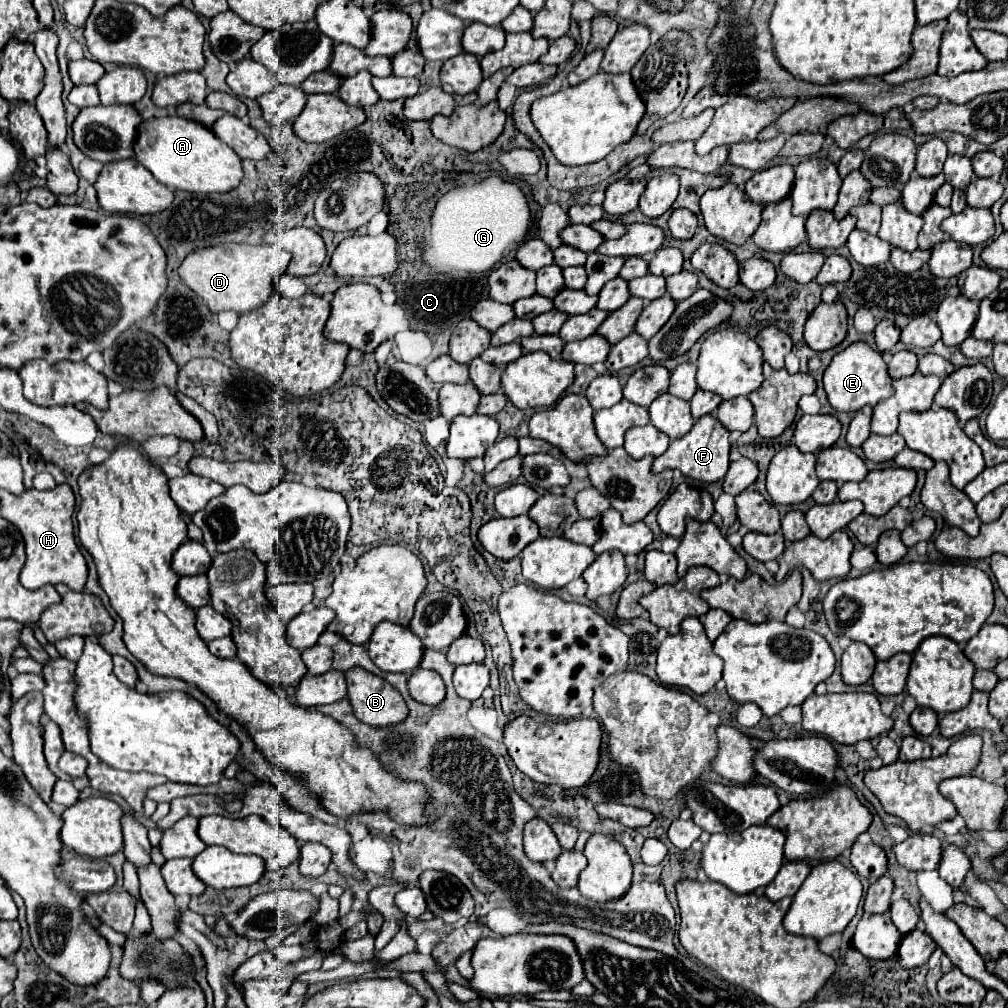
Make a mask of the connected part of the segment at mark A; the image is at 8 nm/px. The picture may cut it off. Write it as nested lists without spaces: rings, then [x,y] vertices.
[[[164,116],[144,120],[134,144],[136,160],[170,190],[186,192],[228,192],[244,178],[242,158],[220,140],[210,128],[182,116]]]

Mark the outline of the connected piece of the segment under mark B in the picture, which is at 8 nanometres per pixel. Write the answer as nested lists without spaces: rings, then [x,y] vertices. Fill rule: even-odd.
[[[350,668],[344,676],[348,682],[348,700],[360,722],[390,726],[406,718],[408,708],[404,698],[384,678],[364,668]]]

